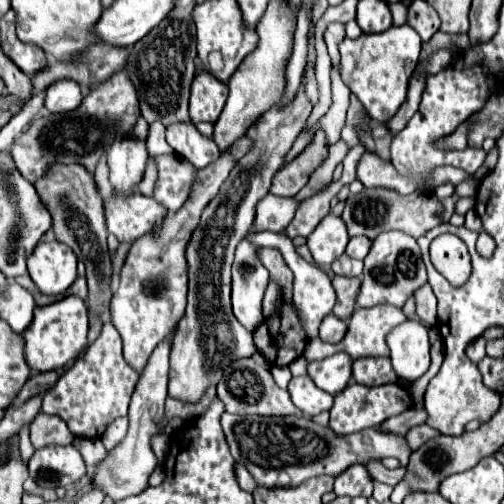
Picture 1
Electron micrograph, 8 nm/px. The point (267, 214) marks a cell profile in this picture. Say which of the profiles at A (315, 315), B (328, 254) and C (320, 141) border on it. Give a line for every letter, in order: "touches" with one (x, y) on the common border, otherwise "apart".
A: touches (268, 230)
B: apart
C: touches (280, 195)

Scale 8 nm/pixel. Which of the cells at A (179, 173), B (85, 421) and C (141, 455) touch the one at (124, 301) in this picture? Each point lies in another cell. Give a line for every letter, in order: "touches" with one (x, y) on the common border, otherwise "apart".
A: touches (189, 191)
B: touches (121, 347)
C: touches (151, 353)

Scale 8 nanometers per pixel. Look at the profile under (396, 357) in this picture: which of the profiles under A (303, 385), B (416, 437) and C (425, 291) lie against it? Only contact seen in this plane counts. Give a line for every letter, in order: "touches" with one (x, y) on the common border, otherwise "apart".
A: apart
B: apart
C: touches (420, 320)

